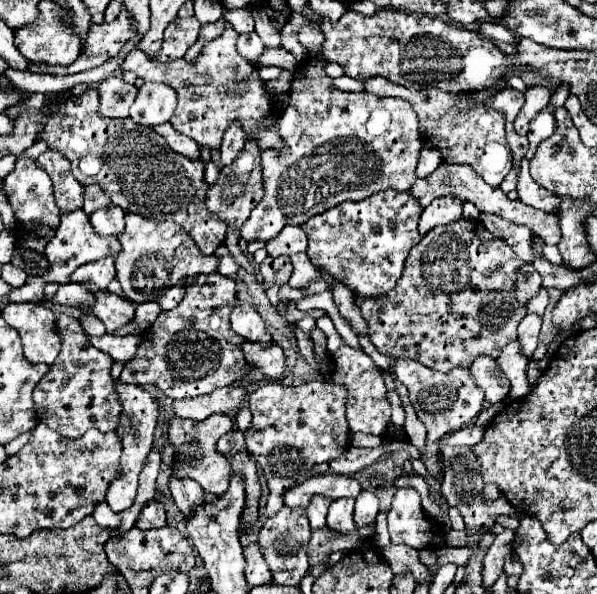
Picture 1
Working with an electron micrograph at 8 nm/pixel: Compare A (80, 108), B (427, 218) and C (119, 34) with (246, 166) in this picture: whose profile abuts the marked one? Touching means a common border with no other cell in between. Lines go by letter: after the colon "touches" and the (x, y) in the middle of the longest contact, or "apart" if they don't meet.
A: touches (209, 210)
B: apart
C: apart

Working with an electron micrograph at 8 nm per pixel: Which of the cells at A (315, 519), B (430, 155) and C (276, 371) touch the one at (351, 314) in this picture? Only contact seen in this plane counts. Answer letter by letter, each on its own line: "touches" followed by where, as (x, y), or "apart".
A: apart
B: apart
C: apart

